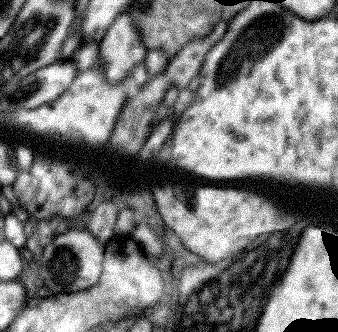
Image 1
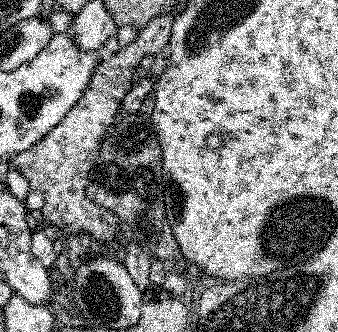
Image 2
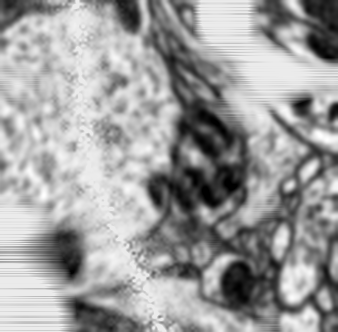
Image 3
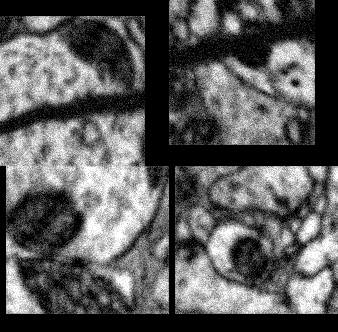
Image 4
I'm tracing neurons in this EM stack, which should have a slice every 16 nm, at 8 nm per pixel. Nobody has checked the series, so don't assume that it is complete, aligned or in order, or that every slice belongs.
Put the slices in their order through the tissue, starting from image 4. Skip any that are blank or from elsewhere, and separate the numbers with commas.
4, 1, 2, 3

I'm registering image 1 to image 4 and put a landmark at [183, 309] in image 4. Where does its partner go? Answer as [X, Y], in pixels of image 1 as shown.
[136, 313]

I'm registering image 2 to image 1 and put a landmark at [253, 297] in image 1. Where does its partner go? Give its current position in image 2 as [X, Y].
[277, 324]

